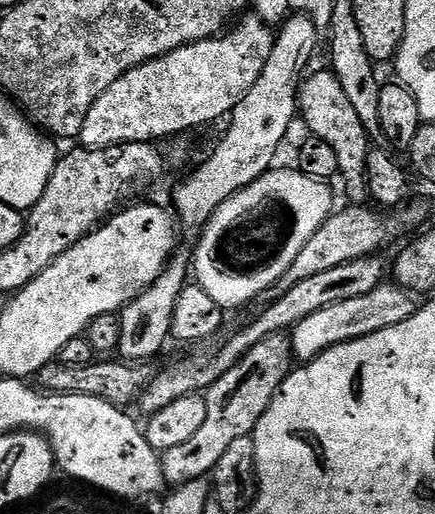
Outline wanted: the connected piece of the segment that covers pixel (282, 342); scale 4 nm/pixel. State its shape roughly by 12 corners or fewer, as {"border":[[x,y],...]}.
{"border":[[279,332],[260,340],[205,391],[208,416],[161,451],[175,488],[213,475],[253,435],[290,375]]}

